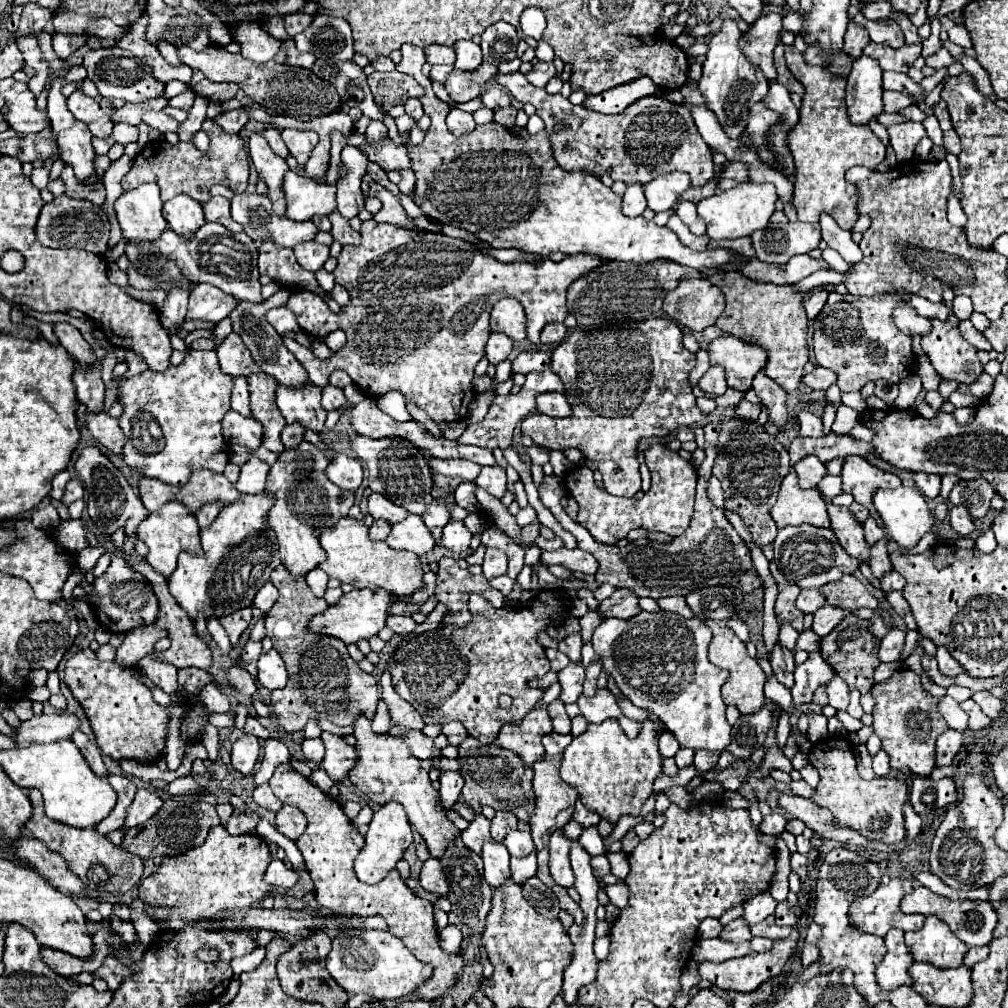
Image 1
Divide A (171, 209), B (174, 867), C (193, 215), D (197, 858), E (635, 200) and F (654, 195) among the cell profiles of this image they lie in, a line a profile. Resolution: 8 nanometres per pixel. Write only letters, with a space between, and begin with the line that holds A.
A C
B D
E
F

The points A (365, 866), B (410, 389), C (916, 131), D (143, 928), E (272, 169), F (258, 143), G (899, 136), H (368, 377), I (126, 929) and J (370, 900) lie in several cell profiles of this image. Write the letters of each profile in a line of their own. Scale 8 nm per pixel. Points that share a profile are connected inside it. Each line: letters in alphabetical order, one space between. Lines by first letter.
A
B H
C G
D
E F
I
J

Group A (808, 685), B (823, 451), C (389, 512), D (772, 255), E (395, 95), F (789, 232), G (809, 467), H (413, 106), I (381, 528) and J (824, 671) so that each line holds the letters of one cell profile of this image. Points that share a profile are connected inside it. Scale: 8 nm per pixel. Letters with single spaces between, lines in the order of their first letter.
A J
B
C
D F
E
G
H
I

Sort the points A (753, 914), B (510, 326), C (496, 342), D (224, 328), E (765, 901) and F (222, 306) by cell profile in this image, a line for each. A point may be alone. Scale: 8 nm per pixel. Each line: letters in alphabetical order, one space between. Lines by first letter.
A E
B
C
D
F

